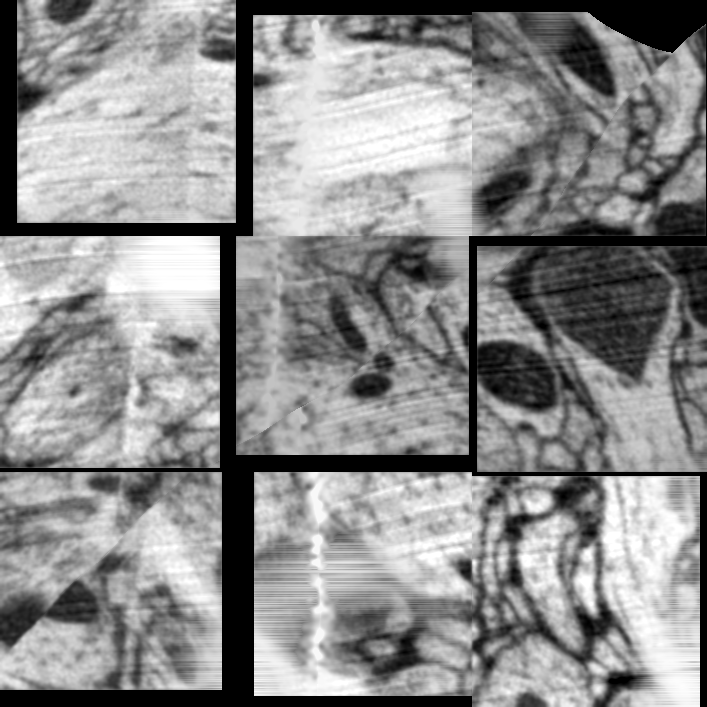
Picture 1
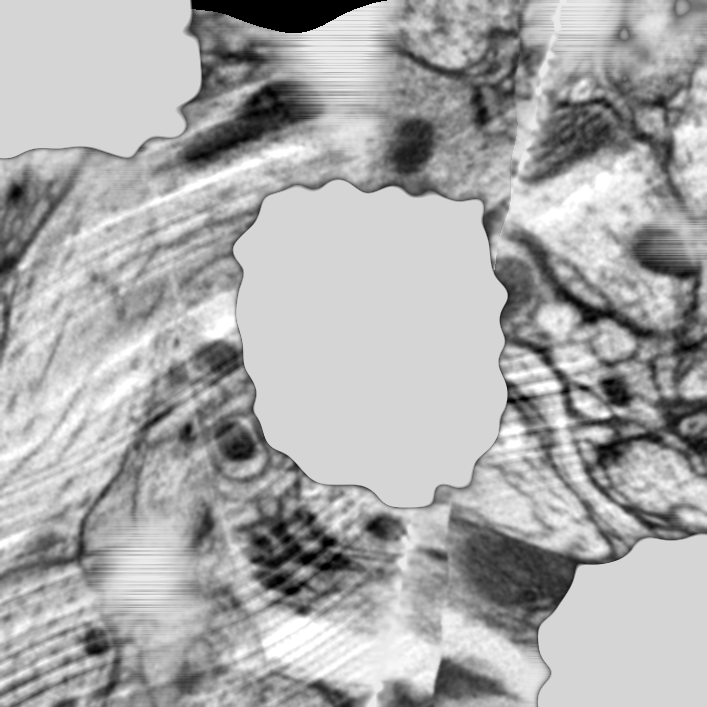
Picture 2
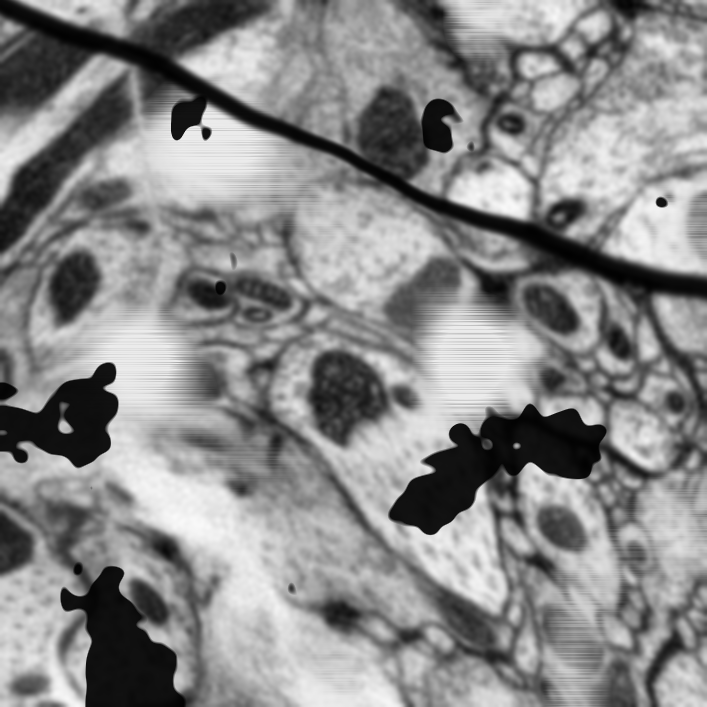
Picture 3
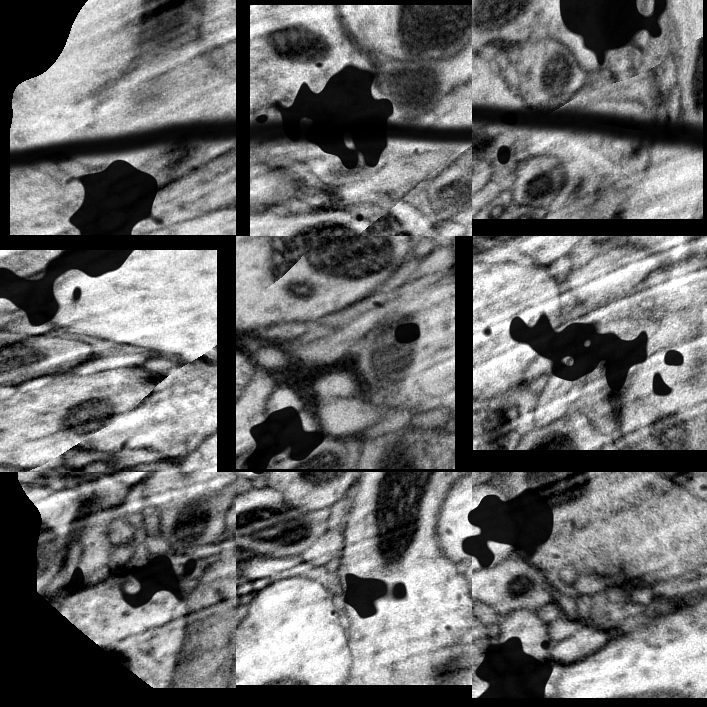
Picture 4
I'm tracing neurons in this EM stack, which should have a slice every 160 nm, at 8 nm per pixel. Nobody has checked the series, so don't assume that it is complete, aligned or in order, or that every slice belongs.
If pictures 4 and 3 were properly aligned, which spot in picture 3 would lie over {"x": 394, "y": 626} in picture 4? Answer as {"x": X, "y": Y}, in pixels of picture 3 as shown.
{"x": 598, "y": 180}

